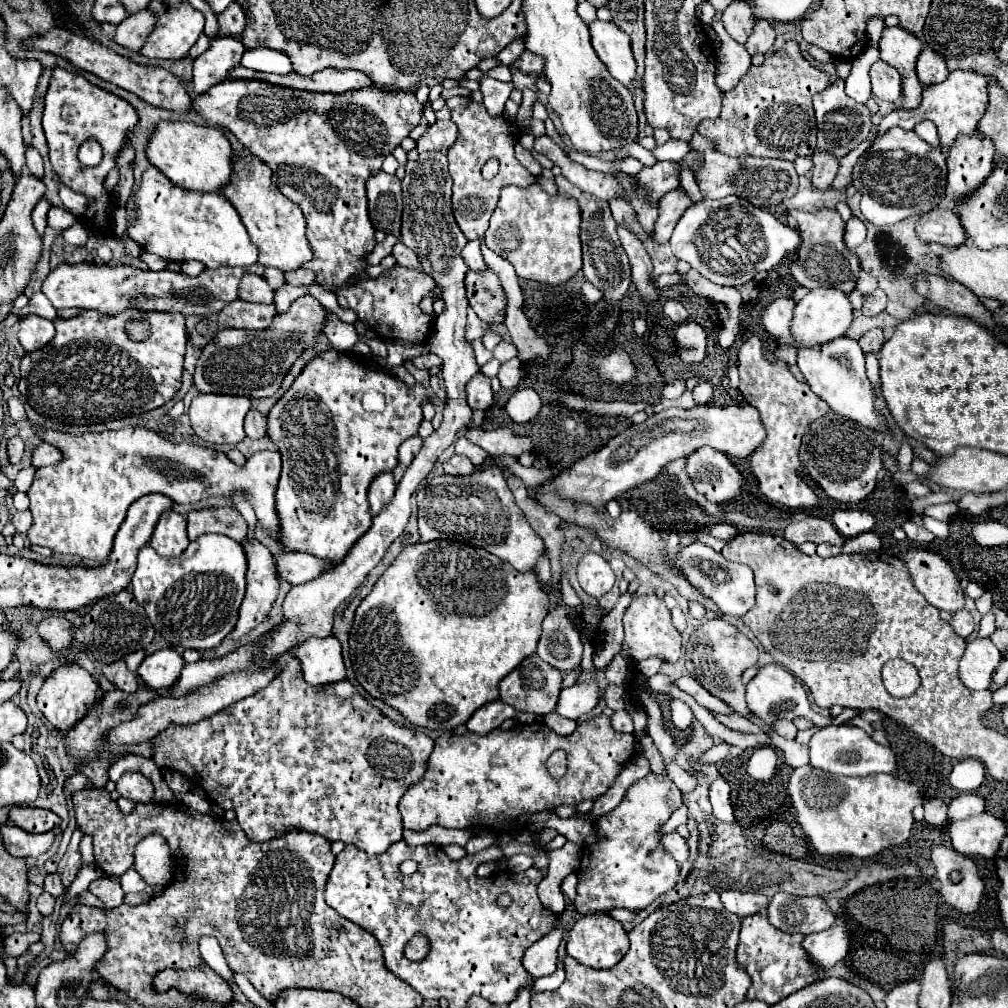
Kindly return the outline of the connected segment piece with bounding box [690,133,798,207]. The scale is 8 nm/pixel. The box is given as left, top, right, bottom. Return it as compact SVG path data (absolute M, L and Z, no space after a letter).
M694 135L690 141L692 149L704 155L704 167L696 171L696 181L700 191L708 199L722 199L728 195L740 195L748 199L756 207L776 205L786 197L792 197L798 191L798 173L792 161L784 159L756 159L756 157L740 157L732 159L722 153L712 151L712 143L706 141L702 135Z

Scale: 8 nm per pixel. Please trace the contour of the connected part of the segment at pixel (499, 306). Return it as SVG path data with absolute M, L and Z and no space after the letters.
M468 271L466 275L466 295L470 307L476 315L486 323L502 323L504 319L500 311L506 309L506 297L498 277L492 271L474 273Z

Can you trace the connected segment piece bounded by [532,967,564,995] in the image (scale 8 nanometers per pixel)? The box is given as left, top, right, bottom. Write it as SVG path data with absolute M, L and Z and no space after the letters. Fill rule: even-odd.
M558 967L552 975L534 979L534 983L532 983L532 995L540 993L540 991L554 991L554 989L558 989L562 985L562 981L564 981L564 969Z

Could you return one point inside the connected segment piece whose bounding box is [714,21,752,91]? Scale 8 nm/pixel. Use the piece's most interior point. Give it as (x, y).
(732, 60)

